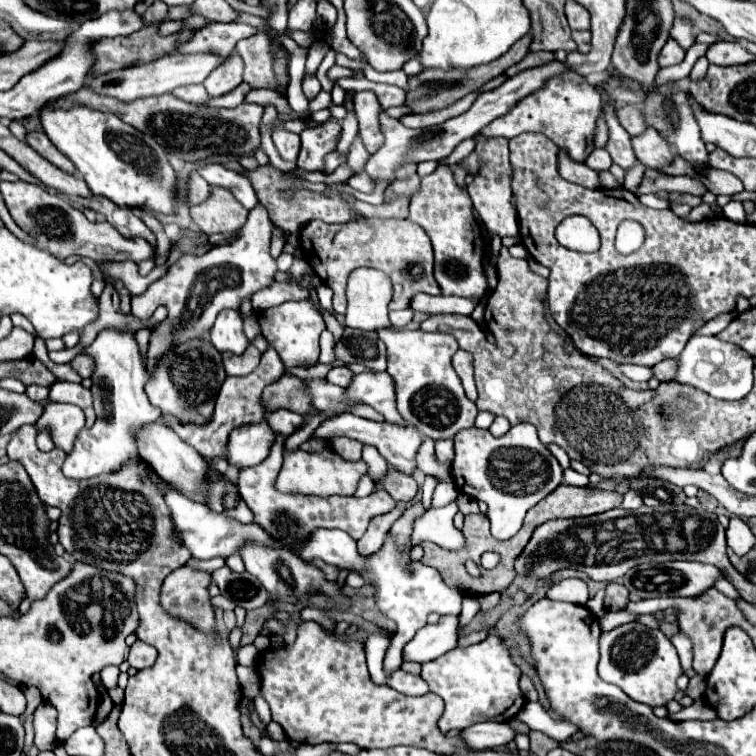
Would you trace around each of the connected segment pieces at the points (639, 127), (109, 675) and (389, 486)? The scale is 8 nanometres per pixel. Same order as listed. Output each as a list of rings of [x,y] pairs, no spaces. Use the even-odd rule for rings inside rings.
[[[632,105],[620,107],[620,109],[616,111],[616,117],[618,117],[620,125],[622,125],[632,137],[638,137],[638,135],[642,135],[642,133],[646,131],[646,121],[644,121],[642,113],[640,113],[636,107],[632,107]]]
[[[104,667],[104,669],[100,671],[100,675],[102,675],[102,683],[104,683],[104,687],[110,691],[110,689],[114,689],[114,687],[118,685],[120,669],[118,669],[118,667]]]
[[[390,469],[388,475],[382,477],[378,483],[380,483],[380,485],[392,495],[392,499],[396,499],[396,501],[410,501],[410,499],[416,495],[416,491],[418,491],[418,483],[416,483],[410,475],[404,475],[404,473],[394,471],[394,469]]]

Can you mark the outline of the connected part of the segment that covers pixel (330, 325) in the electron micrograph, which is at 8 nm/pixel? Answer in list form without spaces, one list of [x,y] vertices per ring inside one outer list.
[[[326,310],[323,311],[322,316],[326,323],[326,328],[334,335],[335,342],[340,341],[340,339],[342,339],[344,328],[339,324],[337,319]]]

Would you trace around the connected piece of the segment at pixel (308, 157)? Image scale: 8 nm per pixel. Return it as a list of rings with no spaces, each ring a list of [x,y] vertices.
[[[326,121],[322,127],[304,129],[300,133],[302,147],[298,155],[298,167],[306,171],[322,171],[324,155],[336,149],[336,135],[340,133],[340,125],[336,121]]]

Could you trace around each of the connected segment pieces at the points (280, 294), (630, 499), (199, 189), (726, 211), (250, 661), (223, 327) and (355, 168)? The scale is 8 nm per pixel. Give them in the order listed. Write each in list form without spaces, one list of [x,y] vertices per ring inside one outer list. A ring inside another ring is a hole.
[[[276,283],[268,289],[262,289],[260,293],[256,293],[252,297],[252,307],[254,311],[264,311],[276,305],[282,305],[286,301],[298,301],[298,299],[306,299],[308,291],[302,289],[298,283]]]
[[[634,489],[626,491],[624,493],[624,501],[622,501],[620,507],[624,507],[624,509],[638,509],[638,507],[642,507],[642,495],[638,491],[634,491]]]
[[[192,173],[190,183],[188,183],[188,191],[190,191],[188,205],[196,205],[196,203],[202,203],[202,201],[206,201],[210,197],[212,187],[198,173]]]
[[[730,201],[722,208],[723,215],[737,223],[744,223],[745,220],[745,212],[743,208],[743,203],[739,201]]]
[[[240,645],[238,647],[238,663],[244,667],[256,667],[258,651],[254,645]]]
[[[224,309],[218,313],[214,327],[210,329],[210,341],[218,351],[232,351],[236,355],[244,353],[248,339],[242,331],[242,317],[234,309]]]
[[[356,137],[356,141],[350,147],[350,155],[348,155],[346,165],[352,169],[352,173],[360,173],[360,171],[364,171],[364,161],[368,161],[368,157],[370,157],[370,153],[364,149],[362,141]]]

